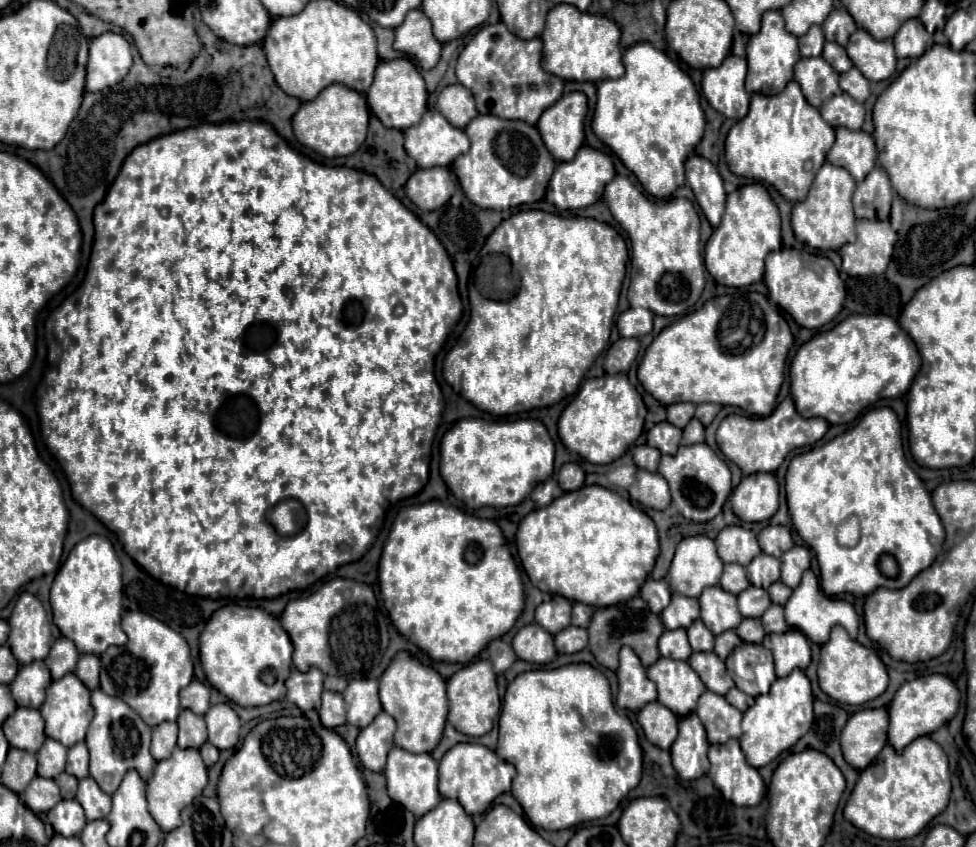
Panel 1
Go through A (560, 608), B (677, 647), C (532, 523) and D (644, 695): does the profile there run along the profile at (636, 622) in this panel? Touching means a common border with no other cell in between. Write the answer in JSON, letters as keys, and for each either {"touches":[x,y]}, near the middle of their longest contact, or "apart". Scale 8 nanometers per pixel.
{"A":"apart","B":{"touches":[657,643]},"C":{"touches":[618,603]},"D":{"touches":[633,653]}}

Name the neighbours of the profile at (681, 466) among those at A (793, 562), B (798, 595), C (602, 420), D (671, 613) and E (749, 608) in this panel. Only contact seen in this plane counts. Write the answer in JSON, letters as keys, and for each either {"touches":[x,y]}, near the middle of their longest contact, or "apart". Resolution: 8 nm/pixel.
{"A":"apart","B":"apart","C":"apart","D":"apart","E":"apart"}

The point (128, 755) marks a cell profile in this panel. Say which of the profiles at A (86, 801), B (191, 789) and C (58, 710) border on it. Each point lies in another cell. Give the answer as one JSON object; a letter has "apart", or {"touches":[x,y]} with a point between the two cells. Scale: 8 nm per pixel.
{"A":{"touches":[99,786]},"B":{"touches":[152,773]},"C":{"touches":[92,716]}}

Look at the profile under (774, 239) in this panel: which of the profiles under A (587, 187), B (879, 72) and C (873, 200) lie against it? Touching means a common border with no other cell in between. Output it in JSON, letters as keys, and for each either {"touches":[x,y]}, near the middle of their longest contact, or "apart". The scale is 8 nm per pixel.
{"A":"apart","B":"apart","C":"apart"}

